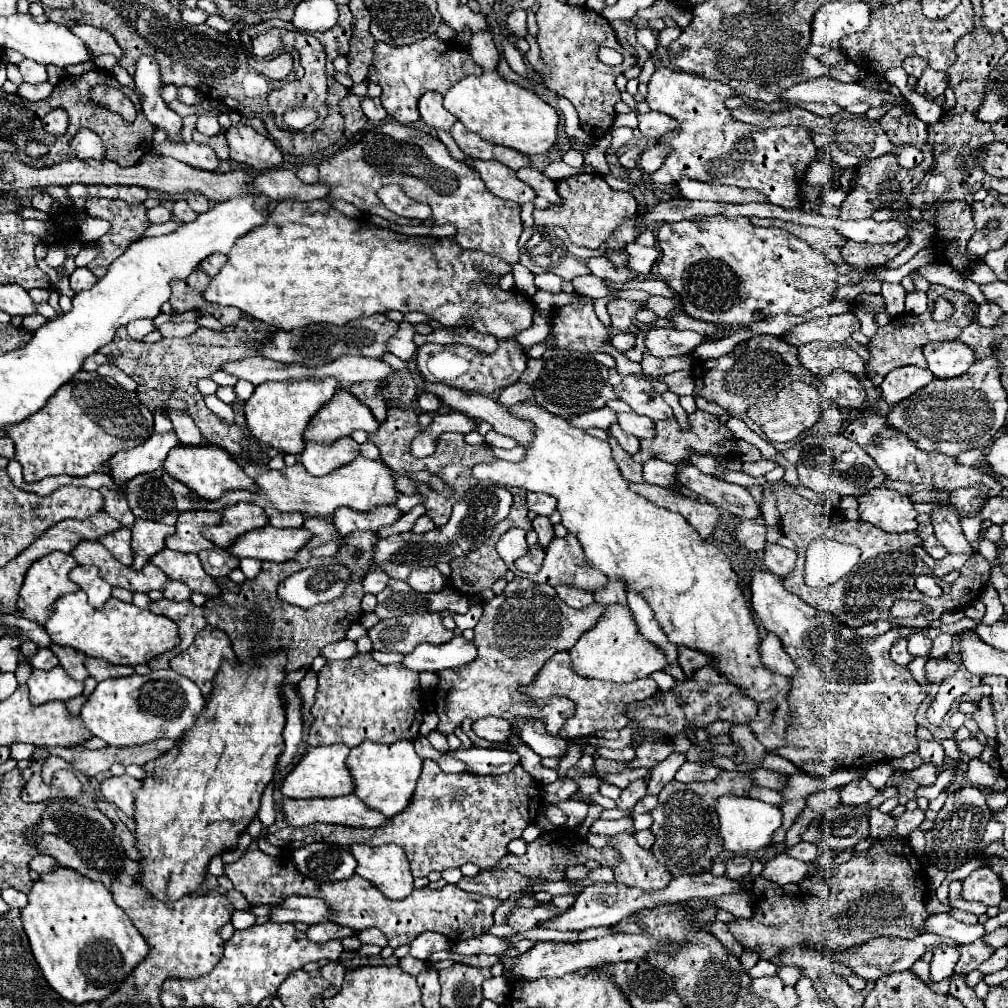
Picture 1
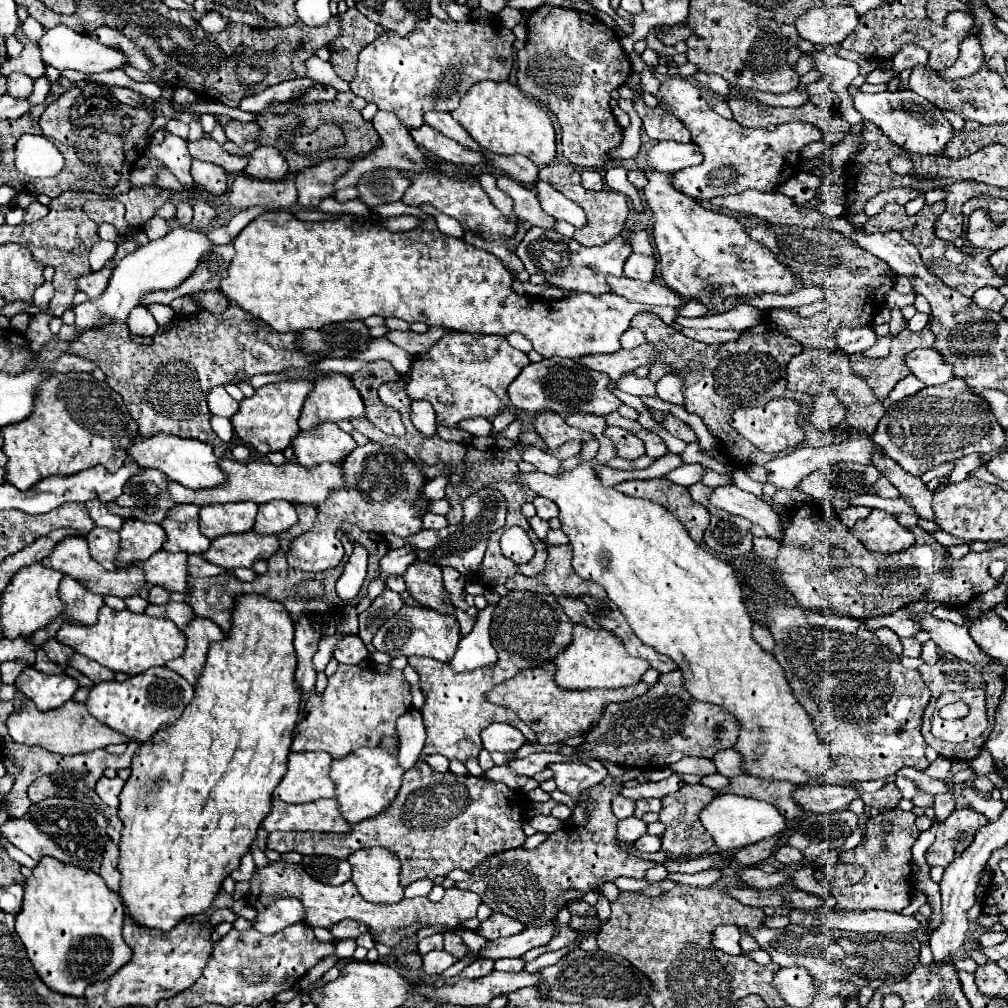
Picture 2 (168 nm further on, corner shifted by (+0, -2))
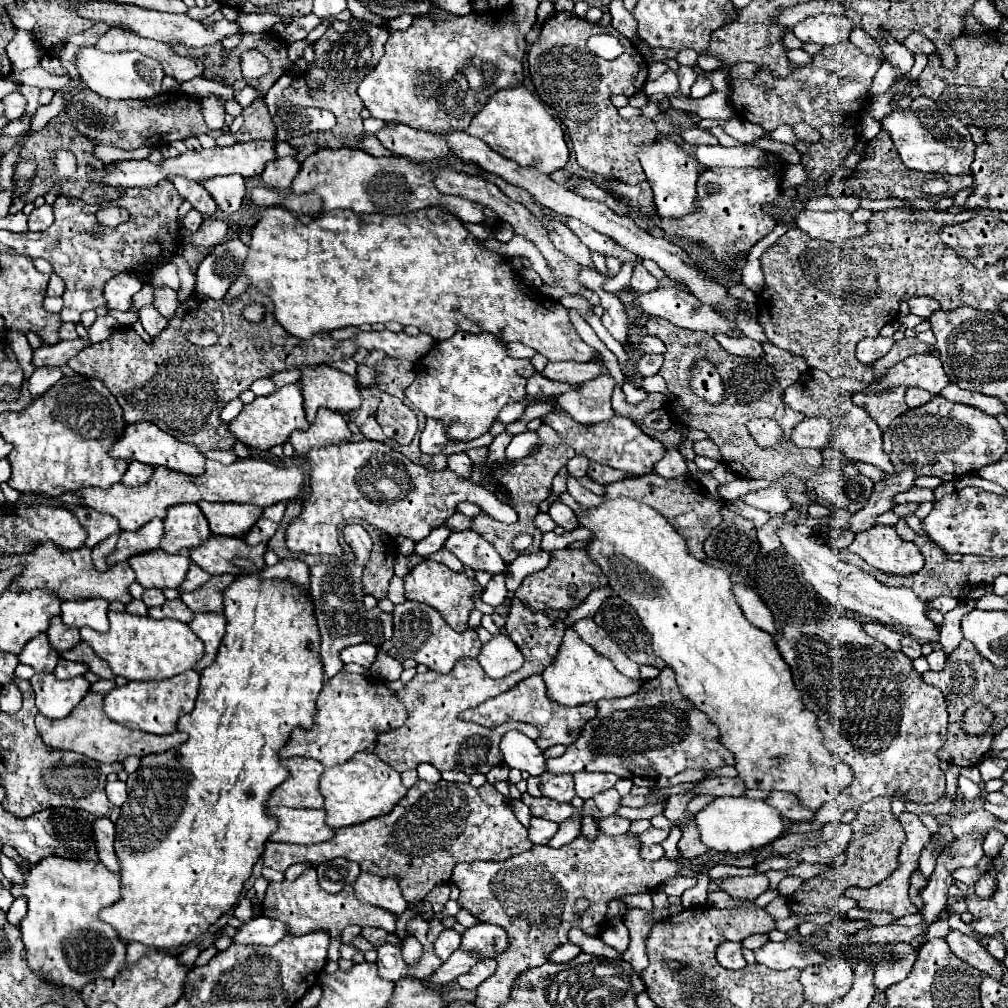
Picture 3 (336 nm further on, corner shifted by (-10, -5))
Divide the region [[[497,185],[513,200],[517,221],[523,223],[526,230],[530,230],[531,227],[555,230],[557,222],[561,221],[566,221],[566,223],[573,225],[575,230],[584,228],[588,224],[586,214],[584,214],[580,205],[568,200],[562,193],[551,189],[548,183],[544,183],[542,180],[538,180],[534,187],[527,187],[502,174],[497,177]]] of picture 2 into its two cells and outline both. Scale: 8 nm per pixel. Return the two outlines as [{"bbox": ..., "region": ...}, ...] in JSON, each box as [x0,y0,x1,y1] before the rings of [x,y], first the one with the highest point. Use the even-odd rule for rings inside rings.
[{"bbox":[497,174,557,230],"region":[[[504,174],[497,177],[497,185],[513,200],[517,221],[523,223],[526,230],[530,230],[531,227],[555,230],[557,222],[541,207],[534,187],[517,183]]]},{"bbox":[534,180,588,230],"region":[[[538,180],[534,190],[541,207],[556,222],[566,221],[566,223],[573,225],[575,230],[584,228],[588,224],[586,214],[584,214],[580,205],[572,200],[568,200],[562,193],[551,189],[548,183]]]}]

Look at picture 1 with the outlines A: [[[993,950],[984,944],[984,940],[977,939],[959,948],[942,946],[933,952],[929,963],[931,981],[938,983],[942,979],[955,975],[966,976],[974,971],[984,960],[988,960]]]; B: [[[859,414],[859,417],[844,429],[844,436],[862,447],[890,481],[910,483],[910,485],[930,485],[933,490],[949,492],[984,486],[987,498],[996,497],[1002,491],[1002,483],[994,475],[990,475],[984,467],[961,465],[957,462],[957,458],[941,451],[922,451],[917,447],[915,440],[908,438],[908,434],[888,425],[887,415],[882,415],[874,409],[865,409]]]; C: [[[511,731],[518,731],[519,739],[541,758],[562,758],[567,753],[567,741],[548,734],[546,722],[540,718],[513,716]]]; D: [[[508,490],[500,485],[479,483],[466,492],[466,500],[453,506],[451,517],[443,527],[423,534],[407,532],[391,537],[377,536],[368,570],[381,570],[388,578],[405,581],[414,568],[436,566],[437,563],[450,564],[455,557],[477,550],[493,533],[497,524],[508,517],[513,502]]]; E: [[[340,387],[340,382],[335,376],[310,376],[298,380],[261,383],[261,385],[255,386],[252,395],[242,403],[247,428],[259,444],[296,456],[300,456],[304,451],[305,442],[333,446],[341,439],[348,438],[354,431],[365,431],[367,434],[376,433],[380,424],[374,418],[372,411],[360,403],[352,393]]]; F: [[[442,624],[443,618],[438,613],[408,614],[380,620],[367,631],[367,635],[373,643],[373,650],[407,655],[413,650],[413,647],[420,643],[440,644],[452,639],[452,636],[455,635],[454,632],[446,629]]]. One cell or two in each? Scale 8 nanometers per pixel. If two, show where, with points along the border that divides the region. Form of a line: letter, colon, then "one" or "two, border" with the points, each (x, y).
A: two, border (959, 948), (958, 959), (953, 968), (954, 974)
B: one
C: one
D: one
E: two, border (339, 387), (303, 430), (302, 438), (304, 442)
F: one

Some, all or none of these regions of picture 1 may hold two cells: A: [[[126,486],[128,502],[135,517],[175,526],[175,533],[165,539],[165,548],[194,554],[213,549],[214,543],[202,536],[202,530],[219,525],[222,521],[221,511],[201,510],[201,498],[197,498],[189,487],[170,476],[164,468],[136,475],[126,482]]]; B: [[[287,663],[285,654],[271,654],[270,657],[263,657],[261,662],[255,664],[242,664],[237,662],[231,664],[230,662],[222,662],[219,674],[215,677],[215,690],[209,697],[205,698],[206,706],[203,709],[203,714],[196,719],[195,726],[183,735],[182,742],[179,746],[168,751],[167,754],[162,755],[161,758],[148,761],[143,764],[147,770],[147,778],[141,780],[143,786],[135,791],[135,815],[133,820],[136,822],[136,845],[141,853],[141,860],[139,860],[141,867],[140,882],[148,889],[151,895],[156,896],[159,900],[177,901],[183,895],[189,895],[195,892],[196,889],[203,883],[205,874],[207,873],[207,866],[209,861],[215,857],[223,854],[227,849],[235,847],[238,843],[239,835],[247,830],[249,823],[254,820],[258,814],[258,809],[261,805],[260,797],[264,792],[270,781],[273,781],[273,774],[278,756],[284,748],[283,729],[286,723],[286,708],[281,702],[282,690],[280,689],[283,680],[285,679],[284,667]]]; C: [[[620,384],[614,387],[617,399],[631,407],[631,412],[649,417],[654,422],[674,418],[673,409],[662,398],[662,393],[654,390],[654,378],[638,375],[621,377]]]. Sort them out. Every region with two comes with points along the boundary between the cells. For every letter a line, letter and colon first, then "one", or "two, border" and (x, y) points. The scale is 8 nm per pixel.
A: two, border (200, 510), (190, 509), (183, 511), (177, 517), (175, 525)
B: one
C: one

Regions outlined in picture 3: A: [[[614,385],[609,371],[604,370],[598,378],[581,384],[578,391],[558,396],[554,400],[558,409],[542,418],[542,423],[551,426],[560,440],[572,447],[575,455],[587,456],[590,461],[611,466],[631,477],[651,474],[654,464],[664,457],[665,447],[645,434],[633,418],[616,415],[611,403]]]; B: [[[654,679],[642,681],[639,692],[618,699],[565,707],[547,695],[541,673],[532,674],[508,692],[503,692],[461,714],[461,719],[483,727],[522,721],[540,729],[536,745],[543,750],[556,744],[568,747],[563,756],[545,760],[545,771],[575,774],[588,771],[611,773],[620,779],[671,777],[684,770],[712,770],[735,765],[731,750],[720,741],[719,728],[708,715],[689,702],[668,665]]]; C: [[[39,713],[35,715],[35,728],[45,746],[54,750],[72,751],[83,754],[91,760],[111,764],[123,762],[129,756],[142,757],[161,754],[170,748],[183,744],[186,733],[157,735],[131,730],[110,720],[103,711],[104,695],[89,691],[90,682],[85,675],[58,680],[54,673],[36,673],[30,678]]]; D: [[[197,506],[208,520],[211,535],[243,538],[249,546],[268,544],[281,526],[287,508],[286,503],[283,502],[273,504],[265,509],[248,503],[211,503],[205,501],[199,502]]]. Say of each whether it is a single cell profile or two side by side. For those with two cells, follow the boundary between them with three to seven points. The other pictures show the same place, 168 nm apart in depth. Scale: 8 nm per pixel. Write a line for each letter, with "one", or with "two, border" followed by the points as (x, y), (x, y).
A: two, border (557, 409), (565, 411), (575, 421), (584, 424), (599, 423), (617, 415)
B: two, border (596, 703), (596, 713), (583, 726), (578, 737), (566, 746)
C: two, border (88, 690), (85, 696), (63, 717), (51, 718), (41, 712), (39, 713)
D: two, border (263, 509), (258, 519), (243, 537)

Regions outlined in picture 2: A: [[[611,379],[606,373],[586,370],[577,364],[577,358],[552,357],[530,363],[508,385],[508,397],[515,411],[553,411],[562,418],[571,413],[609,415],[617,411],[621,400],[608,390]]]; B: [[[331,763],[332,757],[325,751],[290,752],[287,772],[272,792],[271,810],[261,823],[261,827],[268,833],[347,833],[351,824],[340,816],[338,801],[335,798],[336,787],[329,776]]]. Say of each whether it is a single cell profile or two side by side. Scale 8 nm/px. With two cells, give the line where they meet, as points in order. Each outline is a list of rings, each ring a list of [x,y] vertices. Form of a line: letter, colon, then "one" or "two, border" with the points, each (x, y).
A: one
B: two, border (334, 797), (324, 797), (303, 803), (290, 803), (275, 797), (273, 798)

